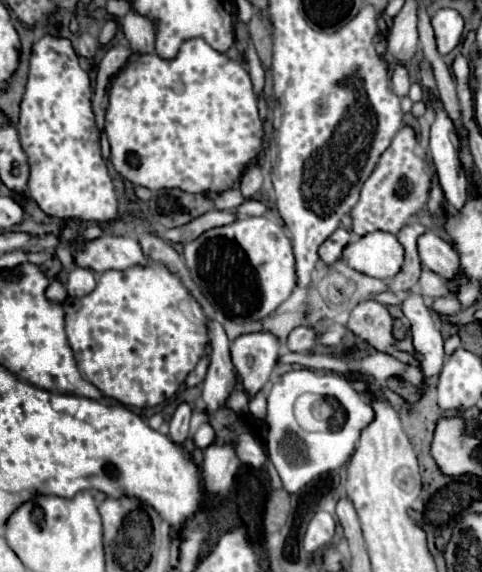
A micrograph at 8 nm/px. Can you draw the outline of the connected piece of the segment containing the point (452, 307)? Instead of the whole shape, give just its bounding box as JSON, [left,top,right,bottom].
[431,297,459,315]

